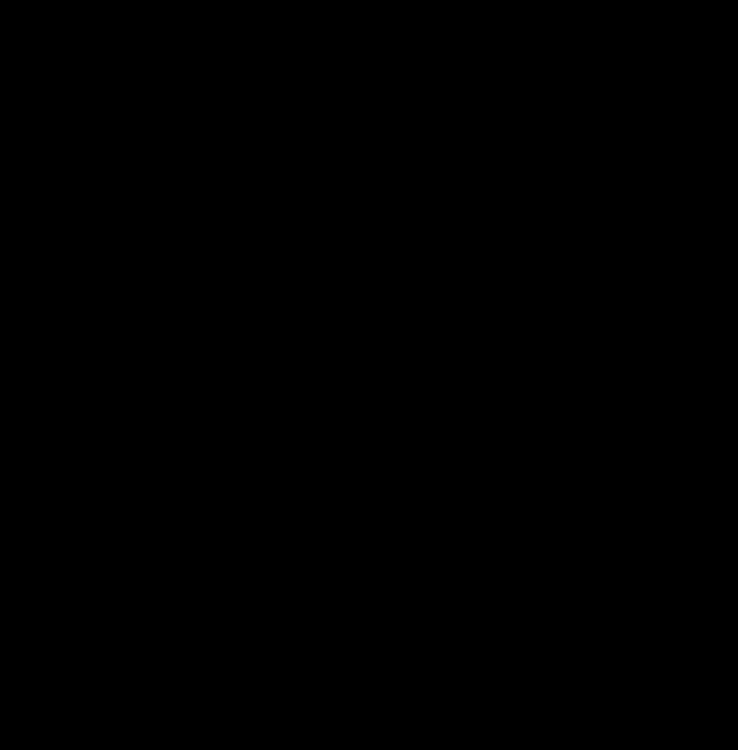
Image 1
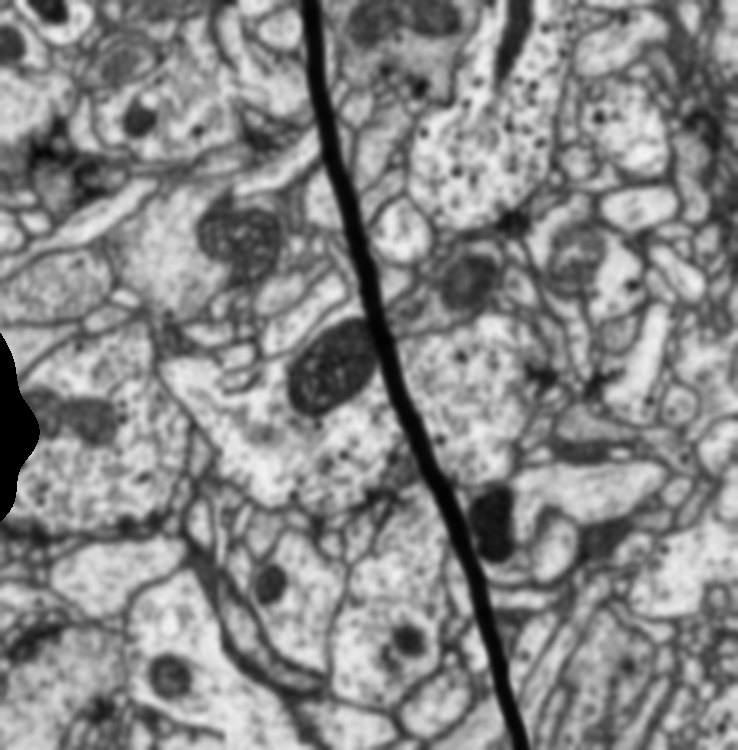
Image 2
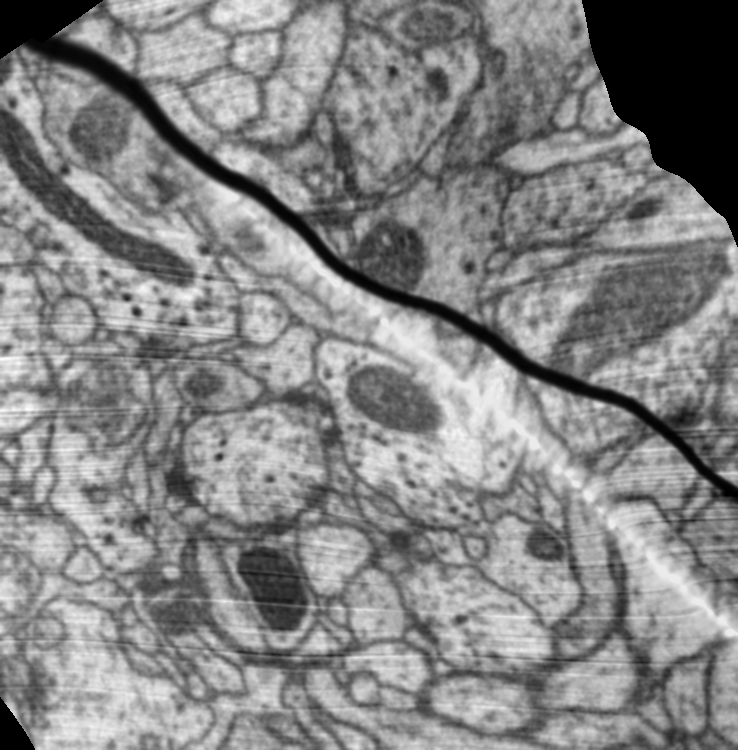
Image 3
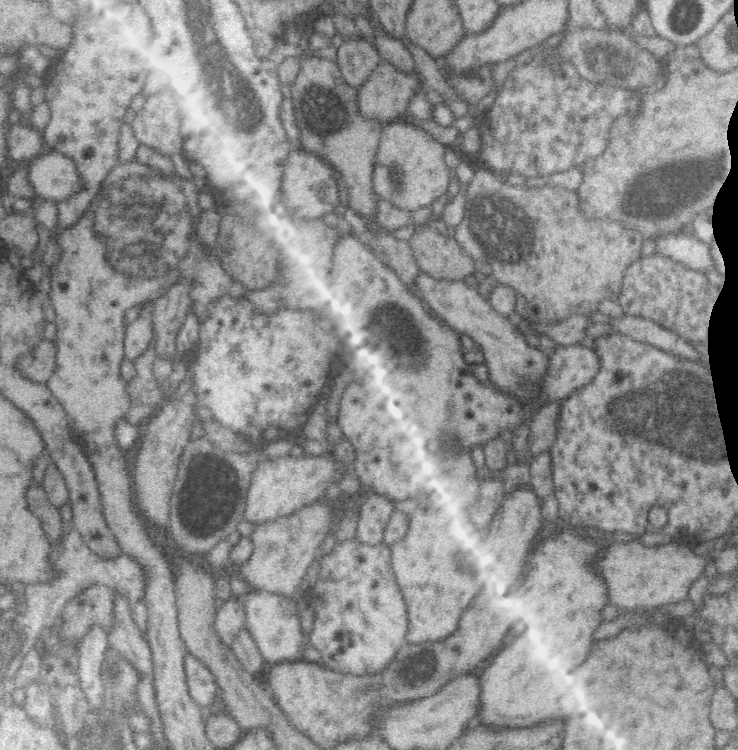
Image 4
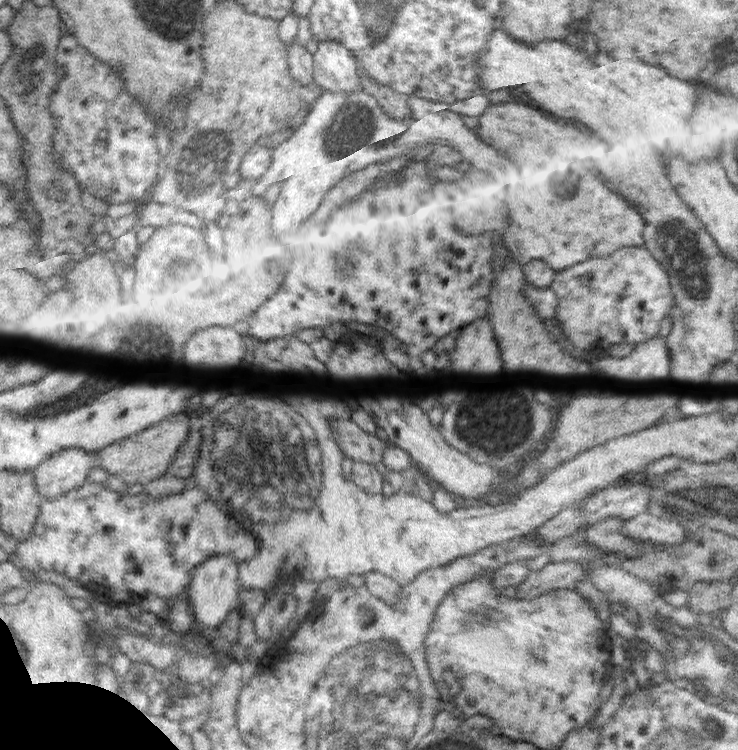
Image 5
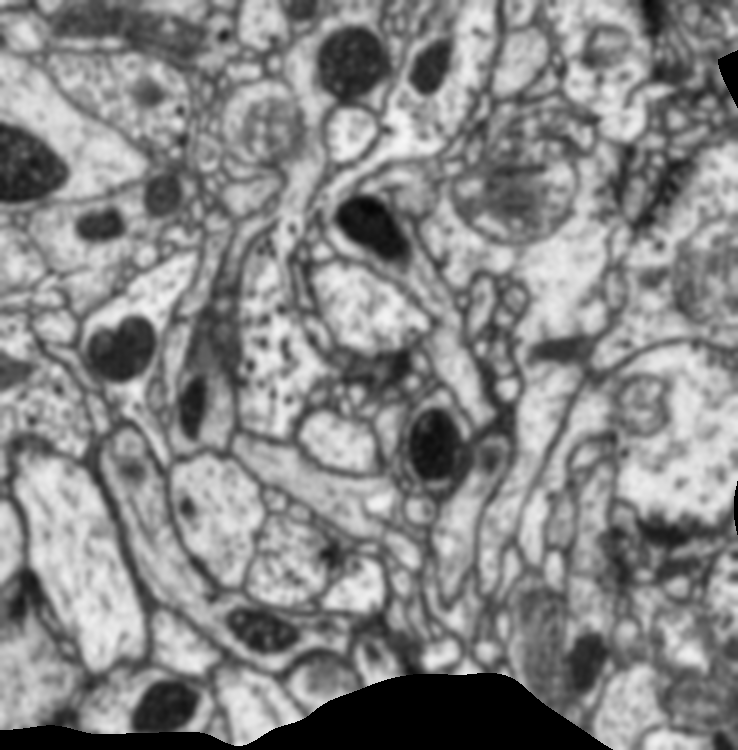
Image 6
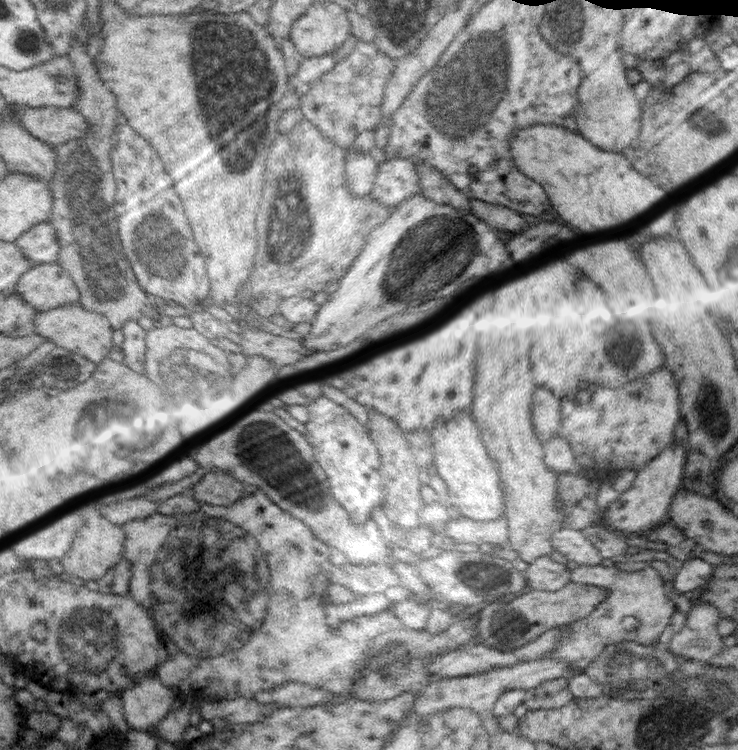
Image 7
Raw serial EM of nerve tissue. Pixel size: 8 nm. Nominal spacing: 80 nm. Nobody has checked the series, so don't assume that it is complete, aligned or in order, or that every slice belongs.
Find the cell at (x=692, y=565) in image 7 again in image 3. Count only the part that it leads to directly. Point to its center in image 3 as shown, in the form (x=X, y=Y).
(x=361, y=745)

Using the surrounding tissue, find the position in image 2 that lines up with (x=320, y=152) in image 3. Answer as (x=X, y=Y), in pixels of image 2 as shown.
(x=275, y=130)

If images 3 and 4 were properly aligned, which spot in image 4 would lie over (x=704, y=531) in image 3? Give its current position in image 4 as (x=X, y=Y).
(x=615, y=650)

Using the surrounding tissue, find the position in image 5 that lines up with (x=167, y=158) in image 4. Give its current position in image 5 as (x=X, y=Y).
(x=191, y=434)

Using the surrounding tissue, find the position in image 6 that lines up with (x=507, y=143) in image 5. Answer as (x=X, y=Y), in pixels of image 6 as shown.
(x=142, y=469)

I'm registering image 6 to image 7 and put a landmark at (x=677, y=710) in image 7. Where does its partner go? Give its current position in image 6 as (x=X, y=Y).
(x=569, y=670)

